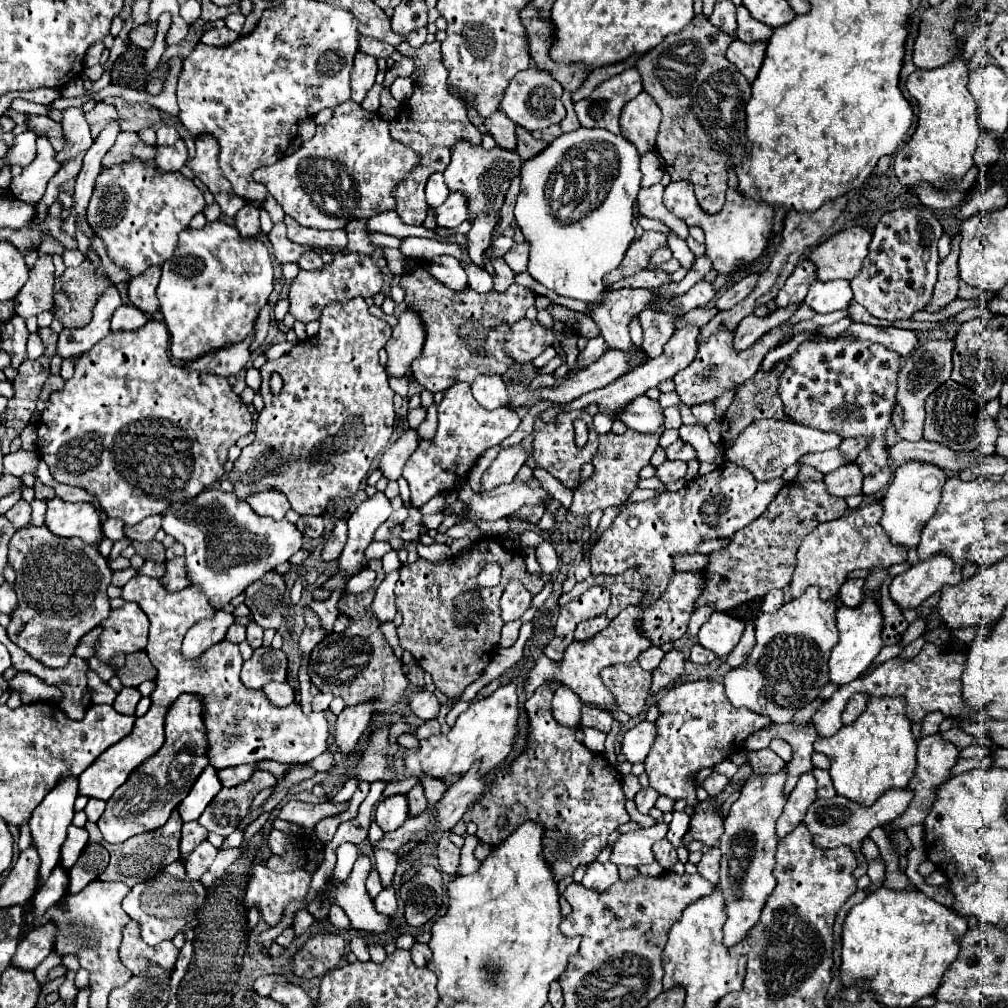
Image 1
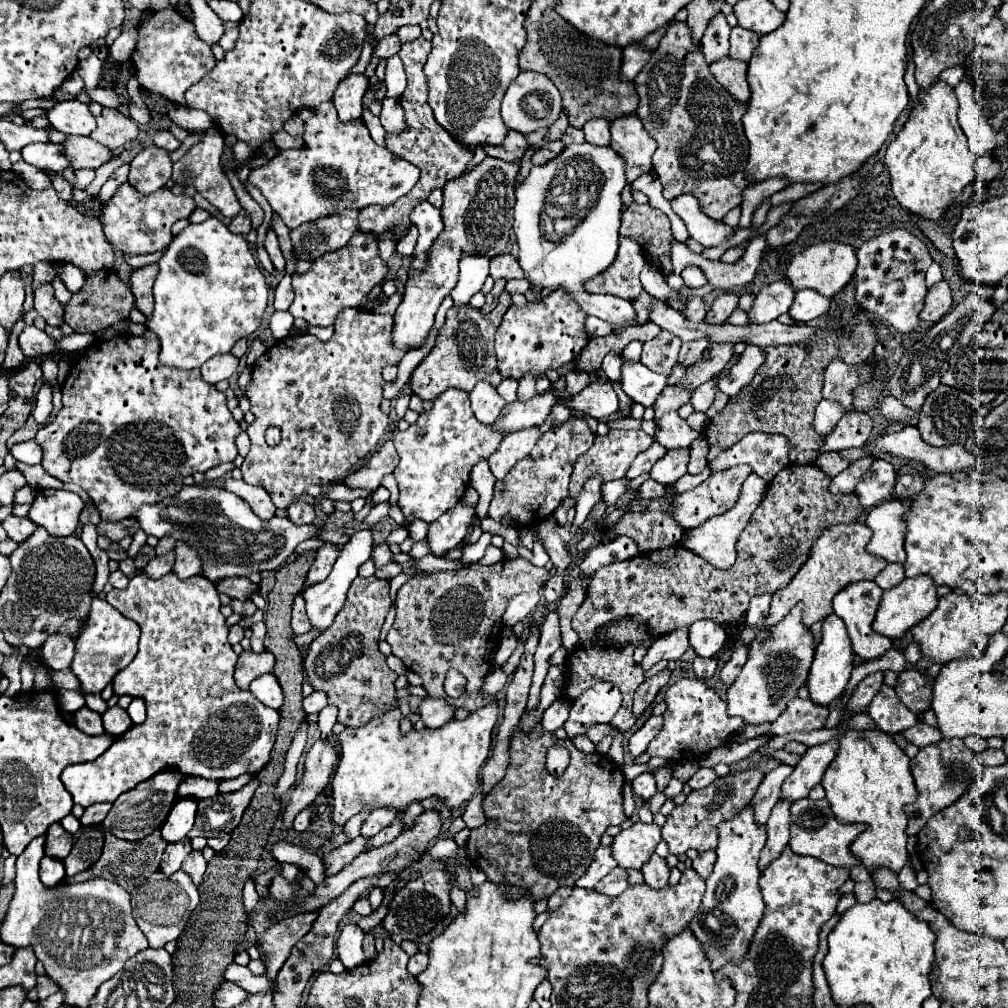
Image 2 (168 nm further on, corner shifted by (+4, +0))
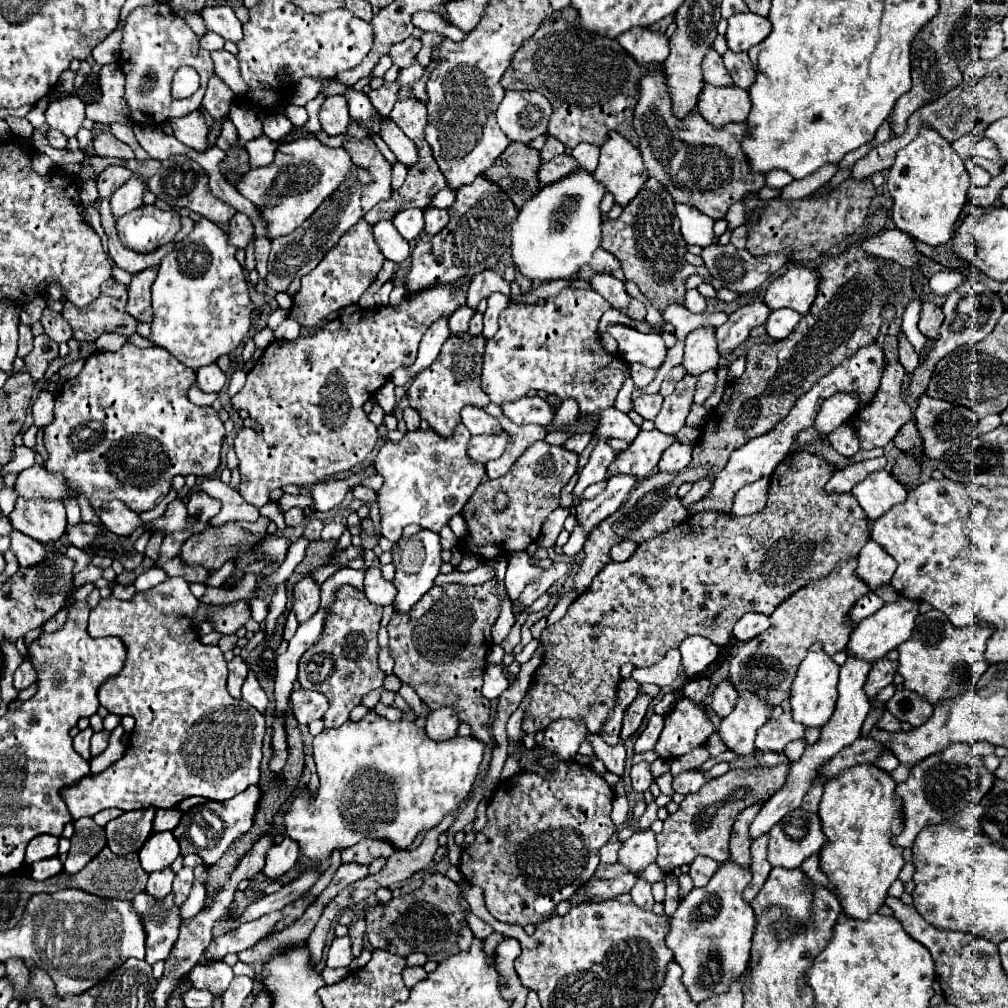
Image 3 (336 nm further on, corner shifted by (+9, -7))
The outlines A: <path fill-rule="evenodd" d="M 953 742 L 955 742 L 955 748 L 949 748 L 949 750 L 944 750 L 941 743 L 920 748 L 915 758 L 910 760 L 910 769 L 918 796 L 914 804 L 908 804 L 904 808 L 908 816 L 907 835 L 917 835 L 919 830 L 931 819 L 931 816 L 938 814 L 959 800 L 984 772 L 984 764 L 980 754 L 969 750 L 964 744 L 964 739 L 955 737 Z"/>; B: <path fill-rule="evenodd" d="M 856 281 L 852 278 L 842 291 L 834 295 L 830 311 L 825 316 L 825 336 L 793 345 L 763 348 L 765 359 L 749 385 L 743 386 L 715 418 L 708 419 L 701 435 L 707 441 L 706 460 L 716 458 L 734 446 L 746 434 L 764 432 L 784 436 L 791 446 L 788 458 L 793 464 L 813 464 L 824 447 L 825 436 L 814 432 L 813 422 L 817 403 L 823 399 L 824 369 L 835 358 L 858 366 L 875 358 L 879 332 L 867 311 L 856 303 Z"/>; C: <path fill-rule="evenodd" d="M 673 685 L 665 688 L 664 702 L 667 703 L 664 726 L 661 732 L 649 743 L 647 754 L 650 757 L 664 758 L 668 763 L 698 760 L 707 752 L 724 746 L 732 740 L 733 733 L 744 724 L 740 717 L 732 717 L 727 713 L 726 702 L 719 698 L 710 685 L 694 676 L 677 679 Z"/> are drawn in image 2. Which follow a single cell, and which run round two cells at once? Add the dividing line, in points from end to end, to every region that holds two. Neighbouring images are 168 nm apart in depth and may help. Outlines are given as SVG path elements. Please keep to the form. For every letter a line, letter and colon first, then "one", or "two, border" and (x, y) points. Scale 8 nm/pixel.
A: one
B: one
C: one

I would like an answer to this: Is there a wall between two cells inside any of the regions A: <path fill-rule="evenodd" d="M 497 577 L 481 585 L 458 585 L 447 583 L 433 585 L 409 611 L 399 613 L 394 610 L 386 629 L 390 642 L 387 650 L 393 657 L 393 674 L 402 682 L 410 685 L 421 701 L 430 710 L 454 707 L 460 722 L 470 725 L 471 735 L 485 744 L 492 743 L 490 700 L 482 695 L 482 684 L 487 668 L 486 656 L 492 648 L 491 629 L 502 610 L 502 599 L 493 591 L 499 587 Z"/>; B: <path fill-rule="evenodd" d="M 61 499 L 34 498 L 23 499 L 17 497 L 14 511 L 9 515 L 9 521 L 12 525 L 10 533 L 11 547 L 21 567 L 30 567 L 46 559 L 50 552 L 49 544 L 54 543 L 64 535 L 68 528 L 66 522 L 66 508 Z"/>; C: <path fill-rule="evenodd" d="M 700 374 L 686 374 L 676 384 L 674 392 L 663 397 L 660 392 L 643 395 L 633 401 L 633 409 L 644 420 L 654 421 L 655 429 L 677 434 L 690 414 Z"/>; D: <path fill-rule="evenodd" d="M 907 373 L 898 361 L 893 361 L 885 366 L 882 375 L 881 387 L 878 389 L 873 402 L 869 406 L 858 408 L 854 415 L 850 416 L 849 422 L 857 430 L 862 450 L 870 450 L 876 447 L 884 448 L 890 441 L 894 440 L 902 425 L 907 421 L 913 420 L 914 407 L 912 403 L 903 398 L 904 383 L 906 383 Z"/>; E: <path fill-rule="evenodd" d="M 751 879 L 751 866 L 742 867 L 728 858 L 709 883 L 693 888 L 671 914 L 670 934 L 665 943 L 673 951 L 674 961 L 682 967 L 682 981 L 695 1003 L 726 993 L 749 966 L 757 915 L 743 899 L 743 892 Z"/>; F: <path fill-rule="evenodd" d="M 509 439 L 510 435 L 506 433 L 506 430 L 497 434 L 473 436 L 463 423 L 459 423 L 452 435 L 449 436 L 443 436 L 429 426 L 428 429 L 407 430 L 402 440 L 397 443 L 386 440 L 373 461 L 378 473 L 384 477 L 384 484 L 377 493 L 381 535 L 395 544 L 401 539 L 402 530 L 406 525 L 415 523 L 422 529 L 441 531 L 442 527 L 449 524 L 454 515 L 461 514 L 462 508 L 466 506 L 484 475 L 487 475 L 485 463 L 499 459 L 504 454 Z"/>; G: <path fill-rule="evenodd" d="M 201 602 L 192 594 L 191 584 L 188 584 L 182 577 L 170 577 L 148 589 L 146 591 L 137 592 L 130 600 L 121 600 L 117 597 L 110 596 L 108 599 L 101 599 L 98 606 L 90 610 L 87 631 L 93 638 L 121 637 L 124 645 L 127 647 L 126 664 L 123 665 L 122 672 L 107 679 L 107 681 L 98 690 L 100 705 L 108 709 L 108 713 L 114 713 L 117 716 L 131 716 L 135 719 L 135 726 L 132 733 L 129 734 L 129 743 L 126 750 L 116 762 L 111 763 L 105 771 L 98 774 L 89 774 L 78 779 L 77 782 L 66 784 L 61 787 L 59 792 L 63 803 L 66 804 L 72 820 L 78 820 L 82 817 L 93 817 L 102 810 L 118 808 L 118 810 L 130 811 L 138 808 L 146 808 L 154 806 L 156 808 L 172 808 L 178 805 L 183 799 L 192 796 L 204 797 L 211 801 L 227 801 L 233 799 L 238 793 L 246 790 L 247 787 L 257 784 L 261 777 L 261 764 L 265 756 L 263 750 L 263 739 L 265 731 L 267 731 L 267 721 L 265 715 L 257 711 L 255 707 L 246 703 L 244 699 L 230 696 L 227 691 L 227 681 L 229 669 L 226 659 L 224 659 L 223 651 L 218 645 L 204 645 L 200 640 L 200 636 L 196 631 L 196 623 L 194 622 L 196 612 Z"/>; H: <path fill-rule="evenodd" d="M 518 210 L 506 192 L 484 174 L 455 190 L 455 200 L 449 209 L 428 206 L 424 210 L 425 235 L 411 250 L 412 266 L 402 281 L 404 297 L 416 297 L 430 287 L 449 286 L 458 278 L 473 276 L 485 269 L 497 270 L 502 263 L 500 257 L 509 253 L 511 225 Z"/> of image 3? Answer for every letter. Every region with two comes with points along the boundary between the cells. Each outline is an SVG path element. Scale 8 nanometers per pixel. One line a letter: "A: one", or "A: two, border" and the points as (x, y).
A: one
B: two, border (12, 528), (17, 528), (42, 542), (47, 547)
C: two, border (663, 397), (659, 409), (655, 420)
D: one
E: one
F: two, border (473, 436), (468, 441), (466, 453), (475, 461), (484, 464)
G: one
H: two, border (447, 209), (448, 222), (438, 232), (425, 234)

